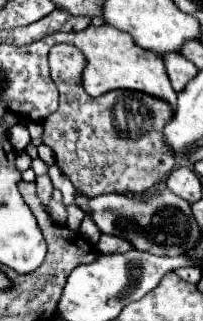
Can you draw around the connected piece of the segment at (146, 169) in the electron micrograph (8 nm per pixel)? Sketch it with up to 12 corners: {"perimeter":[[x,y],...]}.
{"perimeter":[[57,79],[43,123],[55,165],[87,197],[141,193],[175,167],[167,101]]}

